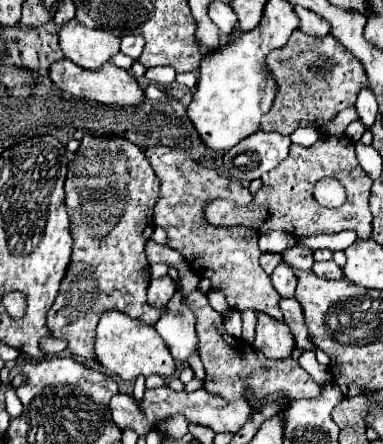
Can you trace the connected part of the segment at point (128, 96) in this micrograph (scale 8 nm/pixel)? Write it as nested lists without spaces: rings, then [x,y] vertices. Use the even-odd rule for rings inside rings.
[[[63,58],[63,60],[53,62],[53,64],[49,66],[49,78],[51,78],[53,84],[55,84],[57,88],[61,88],[63,92],[69,92],[69,94],[73,94],[73,96],[77,96],[77,98],[91,100],[91,102],[113,104],[113,106],[133,106],[133,104],[137,104],[137,102],[143,100],[143,90],[141,90],[141,86],[137,84],[137,80],[135,80],[129,72],[117,68],[117,66],[111,64],[111,62],[103,64],[103,66],[97,68],[97,70],[85,70],[85,68],[77,66],[77,64],[73,64],[71,60]]]

